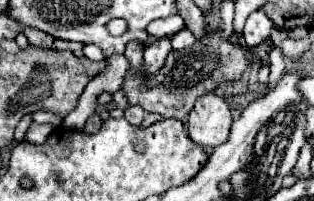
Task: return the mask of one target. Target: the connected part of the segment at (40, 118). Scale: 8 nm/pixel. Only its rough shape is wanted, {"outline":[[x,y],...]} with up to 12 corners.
{"outline":[[38,110],[32,114],[37,124],[54,123],[60,127],[62,117]]}

